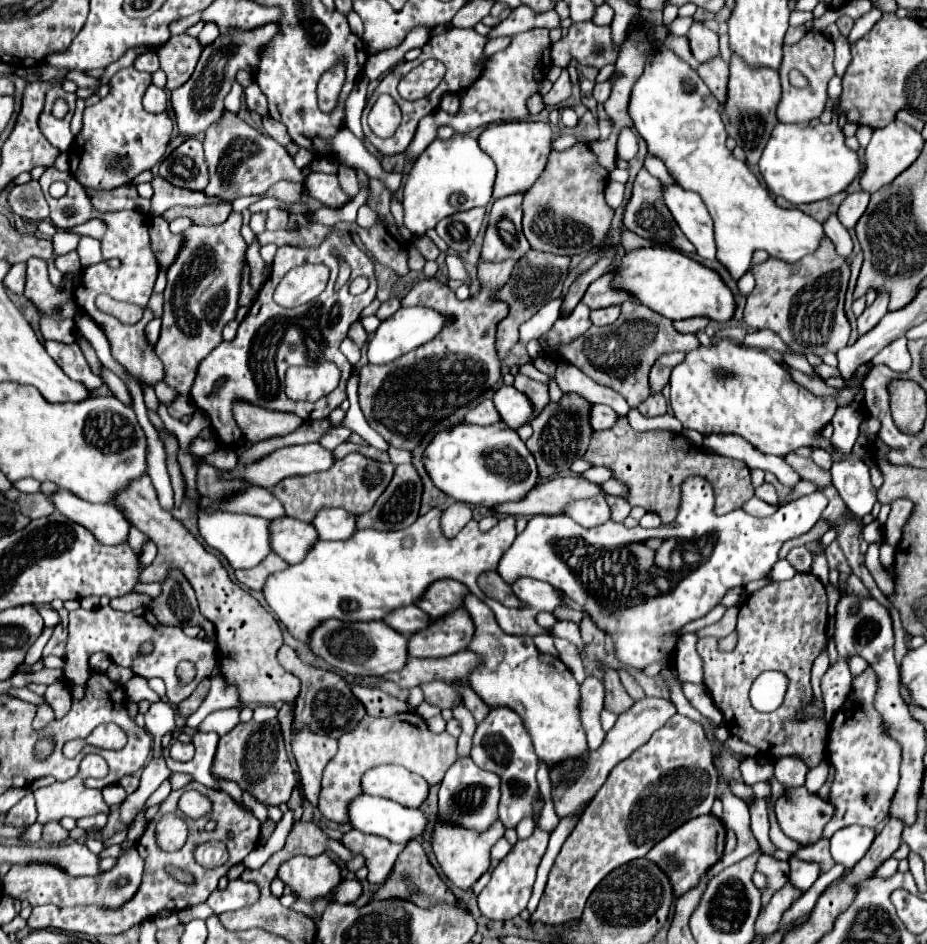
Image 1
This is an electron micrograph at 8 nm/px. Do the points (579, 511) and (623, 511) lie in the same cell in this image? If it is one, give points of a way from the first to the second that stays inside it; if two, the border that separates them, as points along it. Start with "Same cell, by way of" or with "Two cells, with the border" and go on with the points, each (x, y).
Two cells, with the border (604, 495), (605, 500), (608, 503), (608, 506), (611, 508), (612, 521)

